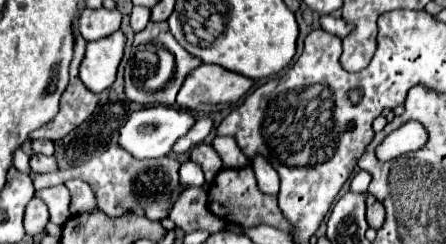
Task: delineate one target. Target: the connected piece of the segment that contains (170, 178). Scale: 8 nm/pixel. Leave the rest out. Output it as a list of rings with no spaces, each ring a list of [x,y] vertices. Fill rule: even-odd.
[[[119,145],[109,147],[105,153],[93,157],[91,161],[71,167],[67,171],[61,171],[63,179],[83,179],[91,185],[99,209],[107,213],[109,217],[119,217],[127,213],[129,209],[135,215],[145,215],[153,221],[165,219],[171,205],[175,203],[179,195],[179,181],[177,181],[177,169],[179,163],[141,163],[135,161],[131,155],[125,155],[125,151]]]

